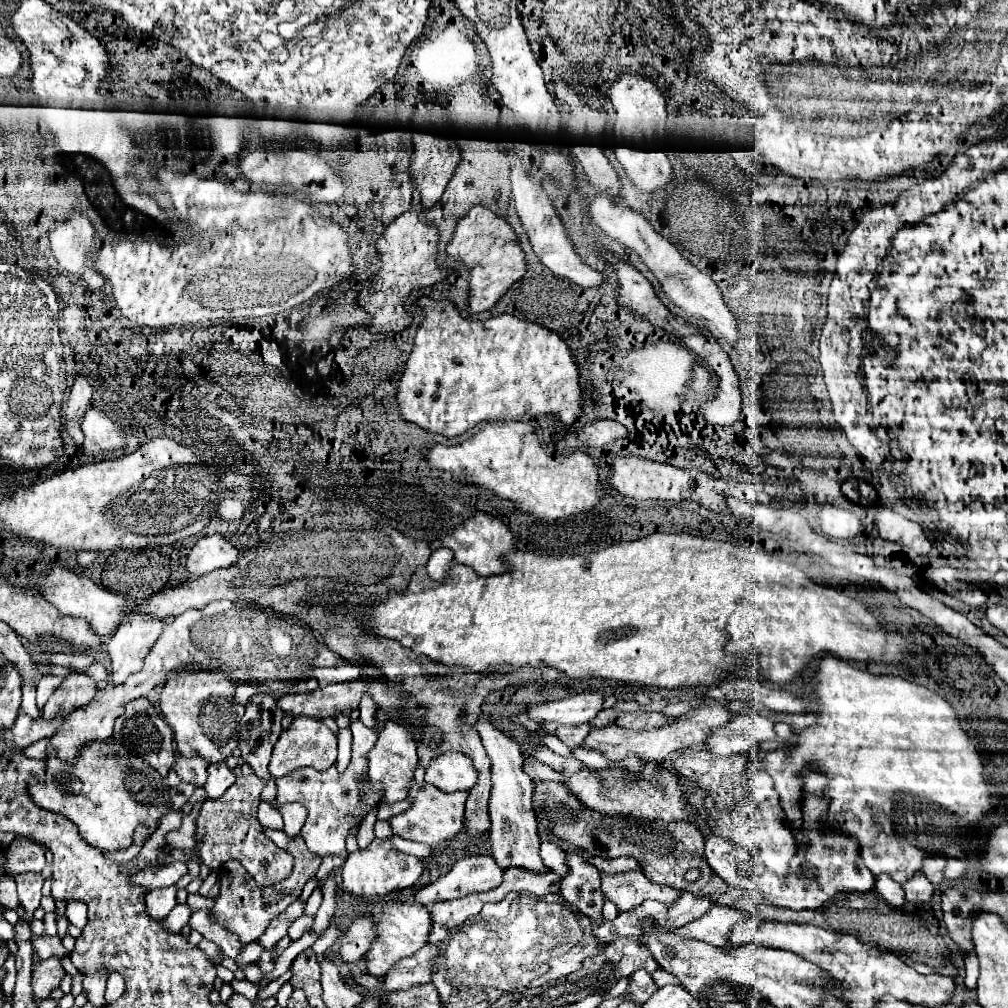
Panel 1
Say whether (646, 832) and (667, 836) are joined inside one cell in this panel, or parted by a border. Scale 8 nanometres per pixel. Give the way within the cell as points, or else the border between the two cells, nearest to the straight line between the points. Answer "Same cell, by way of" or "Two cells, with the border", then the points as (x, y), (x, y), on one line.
Same cell, by way of (655, 837)

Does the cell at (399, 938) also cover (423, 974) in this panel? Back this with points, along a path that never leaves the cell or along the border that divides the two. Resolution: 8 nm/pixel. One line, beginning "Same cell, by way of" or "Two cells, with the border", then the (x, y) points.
Two cells, with the border (383, 980), (399, 961), (415, 955), (417, 951), (420, 951), (429, 944)

